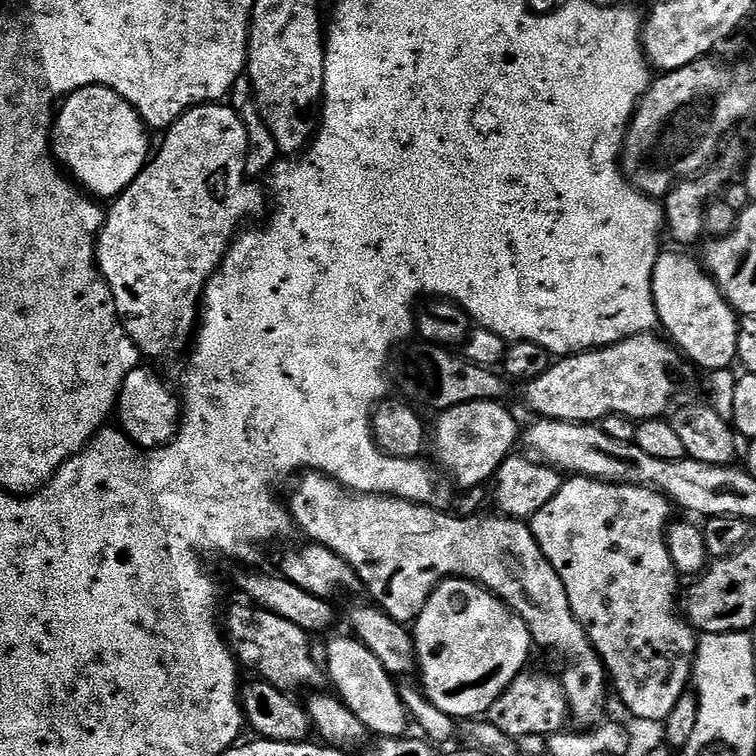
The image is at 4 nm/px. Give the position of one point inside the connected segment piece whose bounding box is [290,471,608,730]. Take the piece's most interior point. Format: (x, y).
(401, 551)

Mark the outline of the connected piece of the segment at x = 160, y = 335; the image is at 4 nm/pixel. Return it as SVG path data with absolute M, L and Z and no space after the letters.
M205 102L184 112L163 133L164 141L159 141L154 155L149 159L148 165L134 178L134 182L121 196L111 201L104 217L104 225L100 231L100 237L96 239L96 267L104 275L104 281L110 286L116 312L120 316L120 324L126 330L126 334L134 341L136 348L145 357L152 360L164 360L175 352L180 352L189 347L194 333L198 328L200 309L204 298L204 287L215 273L220 263L224 261L224 255L232 247L232 241L241 231L243 222L247 216L256 216L264 208L264 196L256 184L248 181L248 128L244 120L232 108L227 108L224 102Z

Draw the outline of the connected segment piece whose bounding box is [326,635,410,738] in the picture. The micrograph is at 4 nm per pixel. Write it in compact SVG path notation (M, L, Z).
M345 636L328 644L326 676L336 686L335 695L365 724L369 733L380 738L404 736L408 726L410 728L410 717L400 697L397 681L361 640Z

